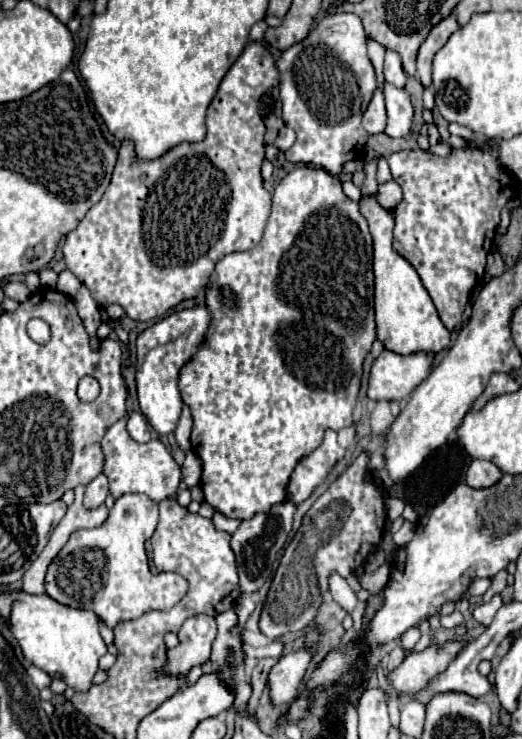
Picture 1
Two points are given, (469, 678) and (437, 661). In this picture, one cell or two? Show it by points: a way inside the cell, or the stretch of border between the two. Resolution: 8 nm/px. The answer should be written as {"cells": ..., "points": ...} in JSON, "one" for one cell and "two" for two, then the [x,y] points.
{"cells":"two","points":[[411,697],[430,678],[436,676],[437,673],[443,672],[457,658],[457,655],[464,650],[465,644]]}

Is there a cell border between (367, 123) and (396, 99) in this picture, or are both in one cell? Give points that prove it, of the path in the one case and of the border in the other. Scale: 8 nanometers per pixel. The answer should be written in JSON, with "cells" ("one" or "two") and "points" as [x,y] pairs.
{"cells":"two","points":[[383,91],[385,96],[385,107],[387,110],[387,124],[384,133]]}

